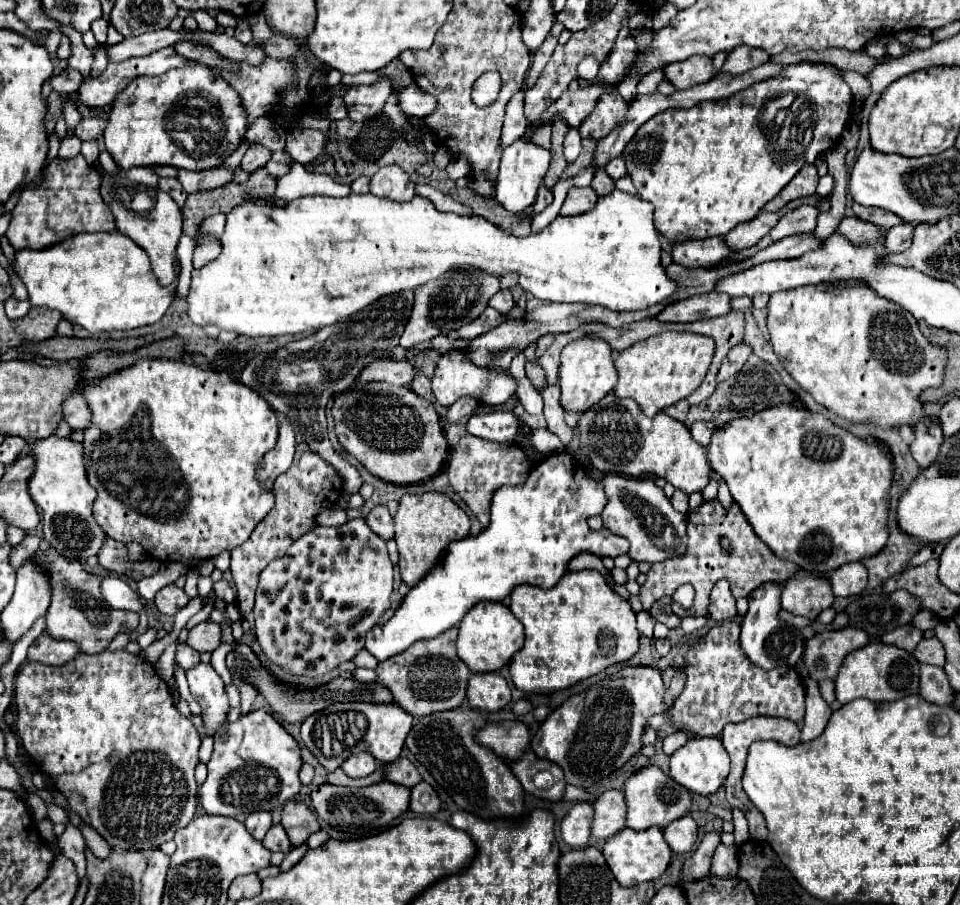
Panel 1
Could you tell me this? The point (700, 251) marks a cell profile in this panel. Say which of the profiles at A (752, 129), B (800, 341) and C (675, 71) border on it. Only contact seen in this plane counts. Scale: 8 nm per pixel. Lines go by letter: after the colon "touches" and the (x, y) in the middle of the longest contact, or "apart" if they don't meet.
A: touches (699, 238)
B: apart
C: apart

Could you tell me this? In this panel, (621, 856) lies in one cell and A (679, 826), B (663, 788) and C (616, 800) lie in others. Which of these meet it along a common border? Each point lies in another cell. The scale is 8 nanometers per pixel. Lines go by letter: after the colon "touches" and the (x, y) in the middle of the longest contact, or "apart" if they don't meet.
A: touches (667, 842)
B: touches (642, 830)
C: touches (615, 833)

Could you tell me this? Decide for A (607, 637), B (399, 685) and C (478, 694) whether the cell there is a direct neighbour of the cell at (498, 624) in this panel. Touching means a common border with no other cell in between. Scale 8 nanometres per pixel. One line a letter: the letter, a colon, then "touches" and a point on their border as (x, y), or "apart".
A: touches (523, 630)
B: touches (457, 653)
C: touches (485, 672)

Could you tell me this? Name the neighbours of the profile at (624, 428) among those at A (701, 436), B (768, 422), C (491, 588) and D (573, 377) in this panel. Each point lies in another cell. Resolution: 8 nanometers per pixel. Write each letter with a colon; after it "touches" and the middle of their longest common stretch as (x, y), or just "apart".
A: touches (695, 439)
B: touches (708, 460)
C: touches (579, 460)
D: touches (597, 403)

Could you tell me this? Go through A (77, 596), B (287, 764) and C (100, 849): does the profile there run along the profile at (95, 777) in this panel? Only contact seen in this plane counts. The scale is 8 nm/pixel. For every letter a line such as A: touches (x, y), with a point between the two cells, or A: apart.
A: touches (93, 654)
B: touches (196, 794)
C: touches (99, 834)

